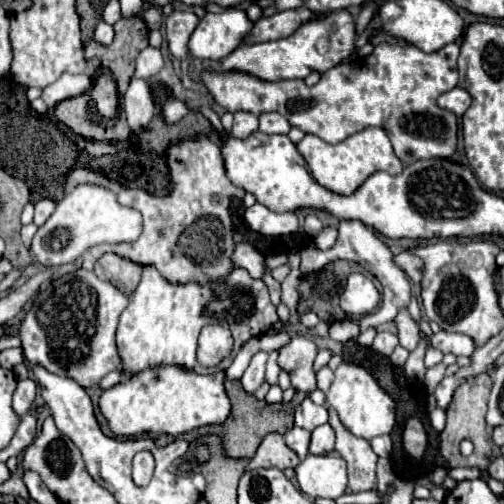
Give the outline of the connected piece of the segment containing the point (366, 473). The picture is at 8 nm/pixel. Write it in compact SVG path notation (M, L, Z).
M329 408L329 424L333 426L337 434L337 446L335 450L341 454L341 458L347 460L349 468L349 490L351 492L365 492L377 488L377 454L371 450L367 440L361 440L353 436L351 432L345 432L341 428L341 420L337 420L337 412Z

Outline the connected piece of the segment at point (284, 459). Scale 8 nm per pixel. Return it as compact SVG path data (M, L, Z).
M267 434L259 446L259 450L255 452L255 456L249 460L247 470L255 470L255 468L297 468L299 458L293 450L287 448L285 440L281 434Z

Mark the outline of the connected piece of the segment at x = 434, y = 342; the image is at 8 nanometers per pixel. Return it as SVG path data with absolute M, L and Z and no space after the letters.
M445 330L431 336L431 346L441 350L443 354L455 354L455 356L471 356L475 352L473 340L469 340L469 336L451 334Z

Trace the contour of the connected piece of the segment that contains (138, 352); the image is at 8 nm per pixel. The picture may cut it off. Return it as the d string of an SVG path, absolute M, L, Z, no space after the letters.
M145 266L141 282L131 296L129 306L123 310L115 334L117 352L121 358L121 372L125 376L139 374L147 368L179 366L197 374L211 374L213 368L197 364L197 336L207 324L221 324L231 330L235 338L235 354L251 338L265 334L277 322L275 306L269 300L269 292L263 280L253 280L247 270L235 268L223 282L199 286L199 284L169 284L155 268Z

